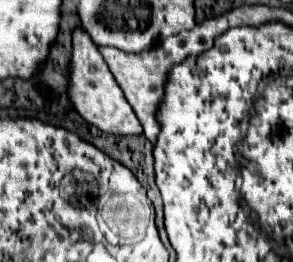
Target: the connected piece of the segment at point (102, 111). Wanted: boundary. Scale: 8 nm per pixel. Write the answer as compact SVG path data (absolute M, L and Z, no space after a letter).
M83 28L73 30L73 60L69 64L69 72L71 72L69 98L85 122L97 126L99 130L103 130L107 134L117 134L117 136L143 134L141 122L135 116L131 104L127 102L123 90L119 88L117 80L113 78L107 62L99 54L99 46L91 40L91 36L87 32L83 32Z

